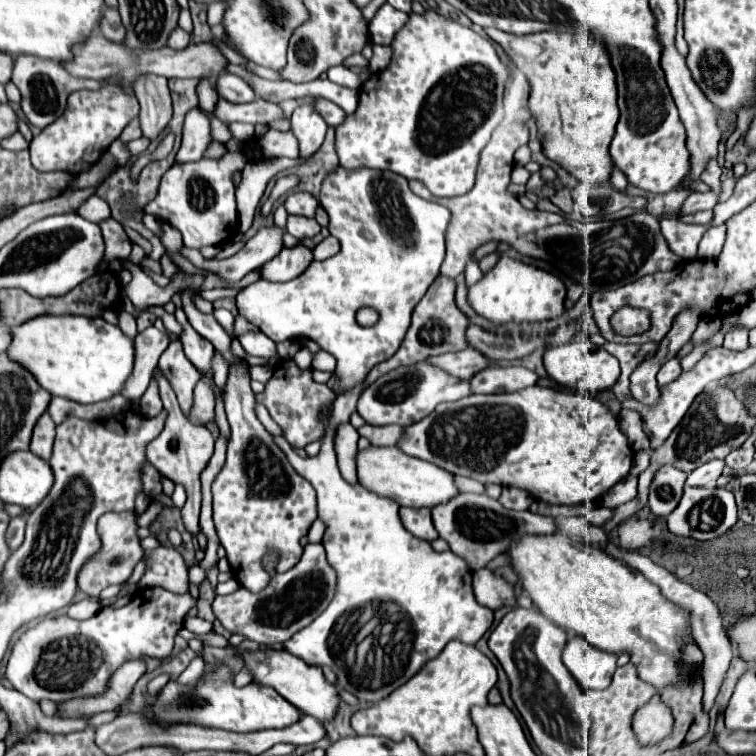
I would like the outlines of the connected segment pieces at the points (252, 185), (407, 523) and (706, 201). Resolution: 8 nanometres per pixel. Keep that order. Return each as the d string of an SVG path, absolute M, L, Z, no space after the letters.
M273 158L273 160L253 160L241 172L241 182L235 188L237 208L239 208L239 228L247 232L251 228L257 204L265 192L265 186L277 174L283 174L293 167L306 163L304 158Z
M401 508L399 510L399 516L401 516L401 522L403 526L417 538L421 540L435 540L437 538L437 530L433 528L433 522L431 522L431 512L427 508Z
M705 192L705 194L689 194L689 198L683 202L681 206L681 216L685 214L695 214L699 210L711 210L717 204L717 196L713 192Z

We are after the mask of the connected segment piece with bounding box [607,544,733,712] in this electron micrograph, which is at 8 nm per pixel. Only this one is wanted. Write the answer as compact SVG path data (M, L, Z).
M613 544L607 546L607 554L611 554L613 558L619 558L619 560L623 560L627 566L639 570L649 582L653 582L655 586L659 586L661 594L663 594L667 600L671 600L671 602L675 602L675 604L679 604L679 606L683 606L683 608L687 608L687 610L691 612L693 638L695 638L695 642L699 642L699 648L701 648L701 652L703 652L703 656L705 656L705 660L703 660L703 672L701 672L703 684L705 684L703 710L711 712L711 708L713 708L713 704L715 704L715 698L717 698L717 694L719 694L719 688L721 688L721 684L723 684L723 678L725 678L725 674L727 674L727 670L729 670L729 662L731 662L731 658L733 658L731 640L729 640L729 636L727 636L727 628L725 628L725 622L723 622L723 614L719 612L719 608L715 606L715 602L713 602L707 594L703 594L703 592L695 590L693 586L681 582L677 576L673 576L671 572L667 572L663 566L651 562L647 556L643 556L643 554L639 554L639 552L625 552L625 550L621 550L621 548L613 546Z

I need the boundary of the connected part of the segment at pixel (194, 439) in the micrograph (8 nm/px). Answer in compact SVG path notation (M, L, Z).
M155 370L155 380L159 386L159 396L163 402L163 408L169 412L167 420L165 420L165 428L159 434L159 438L155 438L149 446L147 446L147 460L159 470L159 474L163 474L165 478L173 480L175 484L181 484L187 492L187 502L181 508L181 518L185 522L185 528L191 534L199 532L199 508L201 508L201 472L207 468L209 458L213 456L213 436L205 426L195 426L189 420L185 420L185 416L179 410L177 398L173 388L169 386L169 380L163 376L161 370Z

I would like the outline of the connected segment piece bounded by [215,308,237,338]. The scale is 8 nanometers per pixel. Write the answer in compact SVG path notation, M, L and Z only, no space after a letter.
M225 308L215 310L215 318L217 318L217 322L223 326L223 330L225 330L231 338L237 338L235 332L233 332L233 328L235 328L235 316L233 316L229 310L225 310Z

